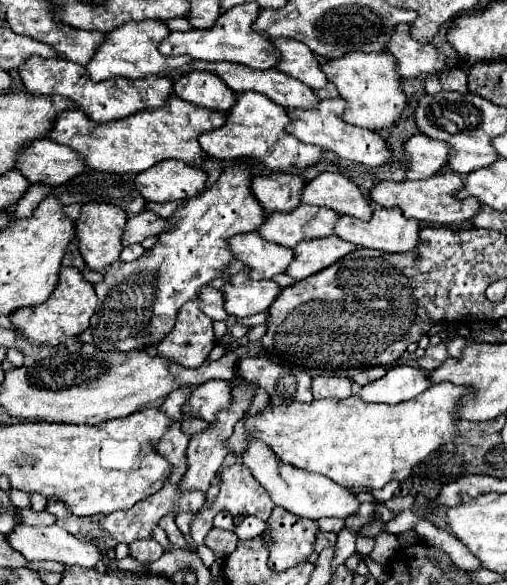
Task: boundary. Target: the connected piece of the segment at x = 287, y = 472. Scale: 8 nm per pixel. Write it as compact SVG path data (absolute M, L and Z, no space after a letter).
M247 439L247 449L239 457L241 457L241 463L245 467L249 467L251 475L257 479L257 483L265 487L265 491L269 493L273 503L279 507L285 507L287 511L291 511L299 517L345 519L345 515L353 515L359 507L359 501L345 487L339 487L335 481L331 481L327 477L311 475L307 471L299 471L297 467L291 467L289 463L283 463L281 459L277 459L277 455L271 451L271 447L265 445L263 441Z

